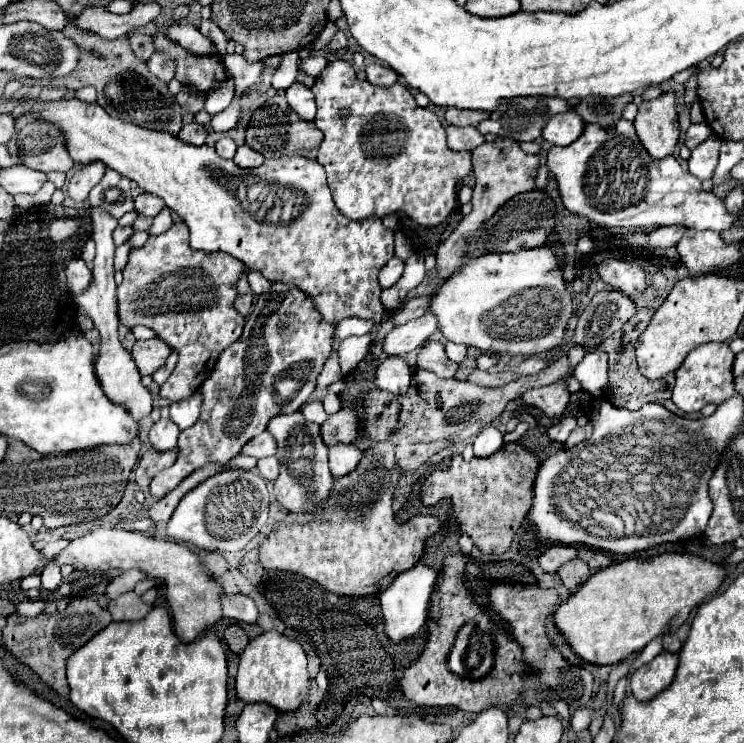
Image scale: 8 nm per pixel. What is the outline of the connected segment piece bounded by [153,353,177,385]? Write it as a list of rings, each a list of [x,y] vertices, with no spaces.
[[[171,353],[169,355],[169,359],[167,359],[167,363],[161,367],[161,369],[157,369],[155,373],[153,373],[153,381],[155,383],[165,383],[167,381],[167,377],[173,373],[173,369],[175,369],[175,363],[177,363],[177,353]]]

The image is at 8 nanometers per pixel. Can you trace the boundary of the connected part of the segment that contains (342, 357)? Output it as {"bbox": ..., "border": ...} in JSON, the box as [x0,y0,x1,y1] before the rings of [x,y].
{"bbox":[337,333,371,375],"border":[[[365,333],[361,337],[349,337],[349,339],[339,343],[337,351],[339,351],[339,361],[341,361],[343,375],[351,373],[359,365],[359,361],[367,355],[369,345],[371,345],[371,333]]]}

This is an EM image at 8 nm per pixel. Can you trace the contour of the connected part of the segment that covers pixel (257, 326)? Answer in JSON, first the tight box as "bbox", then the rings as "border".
{"bbox":[151,283,335,499],"border":[[[273,283],[269,293],[259,295],[241,339],[221,353],[213,373],[203,381],[199,421],[181,431],[179,457],[151,481],[151,495],[155,499],[165,497],[187,475],[207,463],[229,463],[247,441],[267,429],[271,417],[299,411],[313,393],[323,363],[335,349],[333,331],[335,325],[327,323],[315,311],[313,301],[291,285]]]}

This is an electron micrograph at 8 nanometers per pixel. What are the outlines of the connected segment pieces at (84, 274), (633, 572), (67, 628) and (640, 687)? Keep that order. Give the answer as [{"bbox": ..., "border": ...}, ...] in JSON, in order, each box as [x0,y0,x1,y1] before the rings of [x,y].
[{"bbox":[65,259,91,293],"border":[[[73,259],[67,265],[65,275],[67,275],[67,285],[71,293],[83,293],[91,285],[91,269],[85,265],[83,259]]]},{"bbox":[553,553,725,665],"border":[[[663,553],[651,559],[625,559],[595,571],[585,585],[553,613],[555,627],[577,657],[593,665],[615,665],[649,641],[685,623],[691,609],[715,593],[725,571],[701,557]]]},{"bbox":[3,599,111,697],"border":[[[71,599],[63,613],[41,613],[37,617],[23,617],[23,615],[9,615],[7,625],[3,629],[5,647],[25,665],[29,665],[51,689],[59,695],[67,697],[67,679],[65,679],[65,661],[75,649],[85,645],[93,635],[105,629],[111,623],[111,613],[103,609],[95,599]]]},{"bbox":[631,651,677,701],"border":[[[661,651],[649,665],[639,667],[631,675],[631,691],[639,701],[649,701],[667,689],[677,671],[677,655]]]}]

